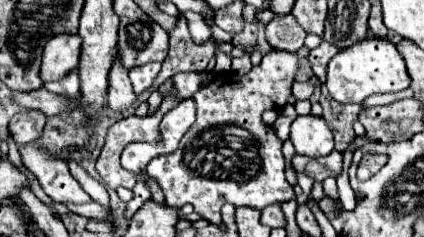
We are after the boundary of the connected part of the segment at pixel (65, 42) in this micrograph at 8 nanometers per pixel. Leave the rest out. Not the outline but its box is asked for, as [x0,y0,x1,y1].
[40,35,82,83]

